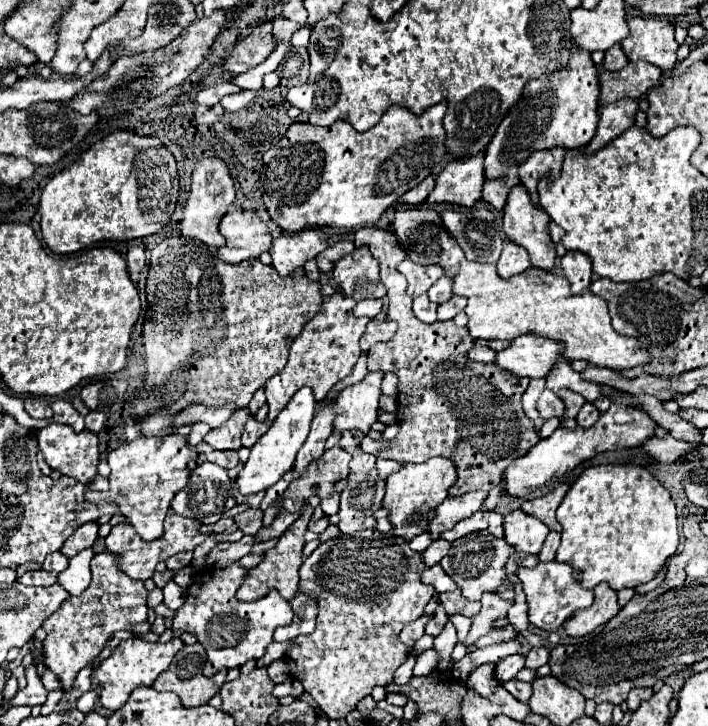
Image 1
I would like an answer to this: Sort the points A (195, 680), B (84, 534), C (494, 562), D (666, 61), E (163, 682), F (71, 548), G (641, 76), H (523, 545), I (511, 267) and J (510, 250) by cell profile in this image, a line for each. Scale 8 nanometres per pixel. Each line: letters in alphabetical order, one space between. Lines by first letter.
A E
B F
C
D
G
H
I J

